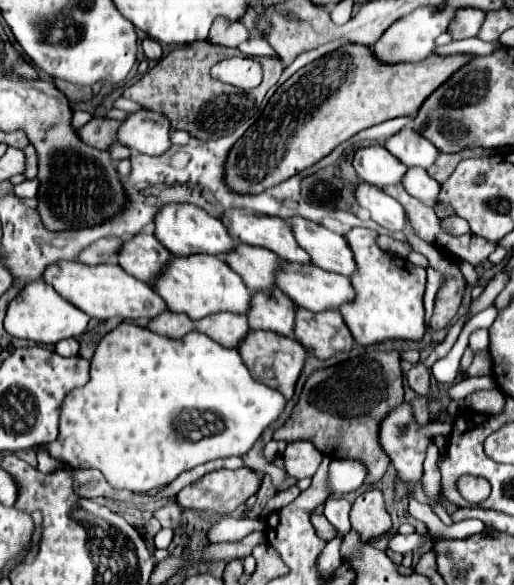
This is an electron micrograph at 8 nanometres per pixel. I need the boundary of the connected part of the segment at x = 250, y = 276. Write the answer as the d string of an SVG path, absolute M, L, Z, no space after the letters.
M238 245L234 253L226 253L224 261L246 281L250 291L272 291L276 287L278 257L268 249L252 245Z

